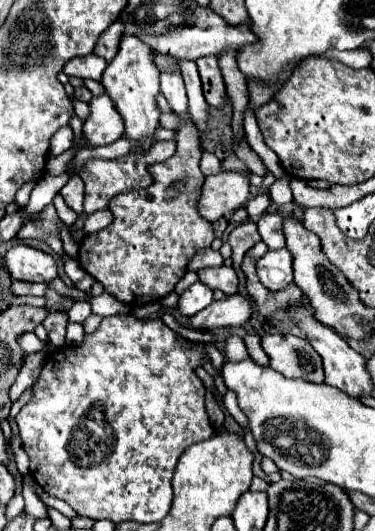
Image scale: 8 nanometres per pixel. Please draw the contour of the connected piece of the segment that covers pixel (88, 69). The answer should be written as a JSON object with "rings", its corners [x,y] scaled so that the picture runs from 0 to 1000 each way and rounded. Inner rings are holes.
{"rings":[[[251,102],[235,105],[203,105],[192,113],[181,113],[181,121],[171,124],[171,136],[181,143],[208,143],[208,147],[245,147],[245,151],[267,151],[277,128],[283,128],[283,113],[261,109]]]}

